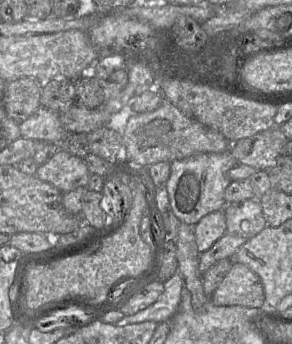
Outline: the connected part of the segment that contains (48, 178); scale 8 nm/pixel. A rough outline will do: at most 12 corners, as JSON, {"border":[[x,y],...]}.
{"border":[[59,149],[35,175],[66,193],[86,188],[84,158]]}

